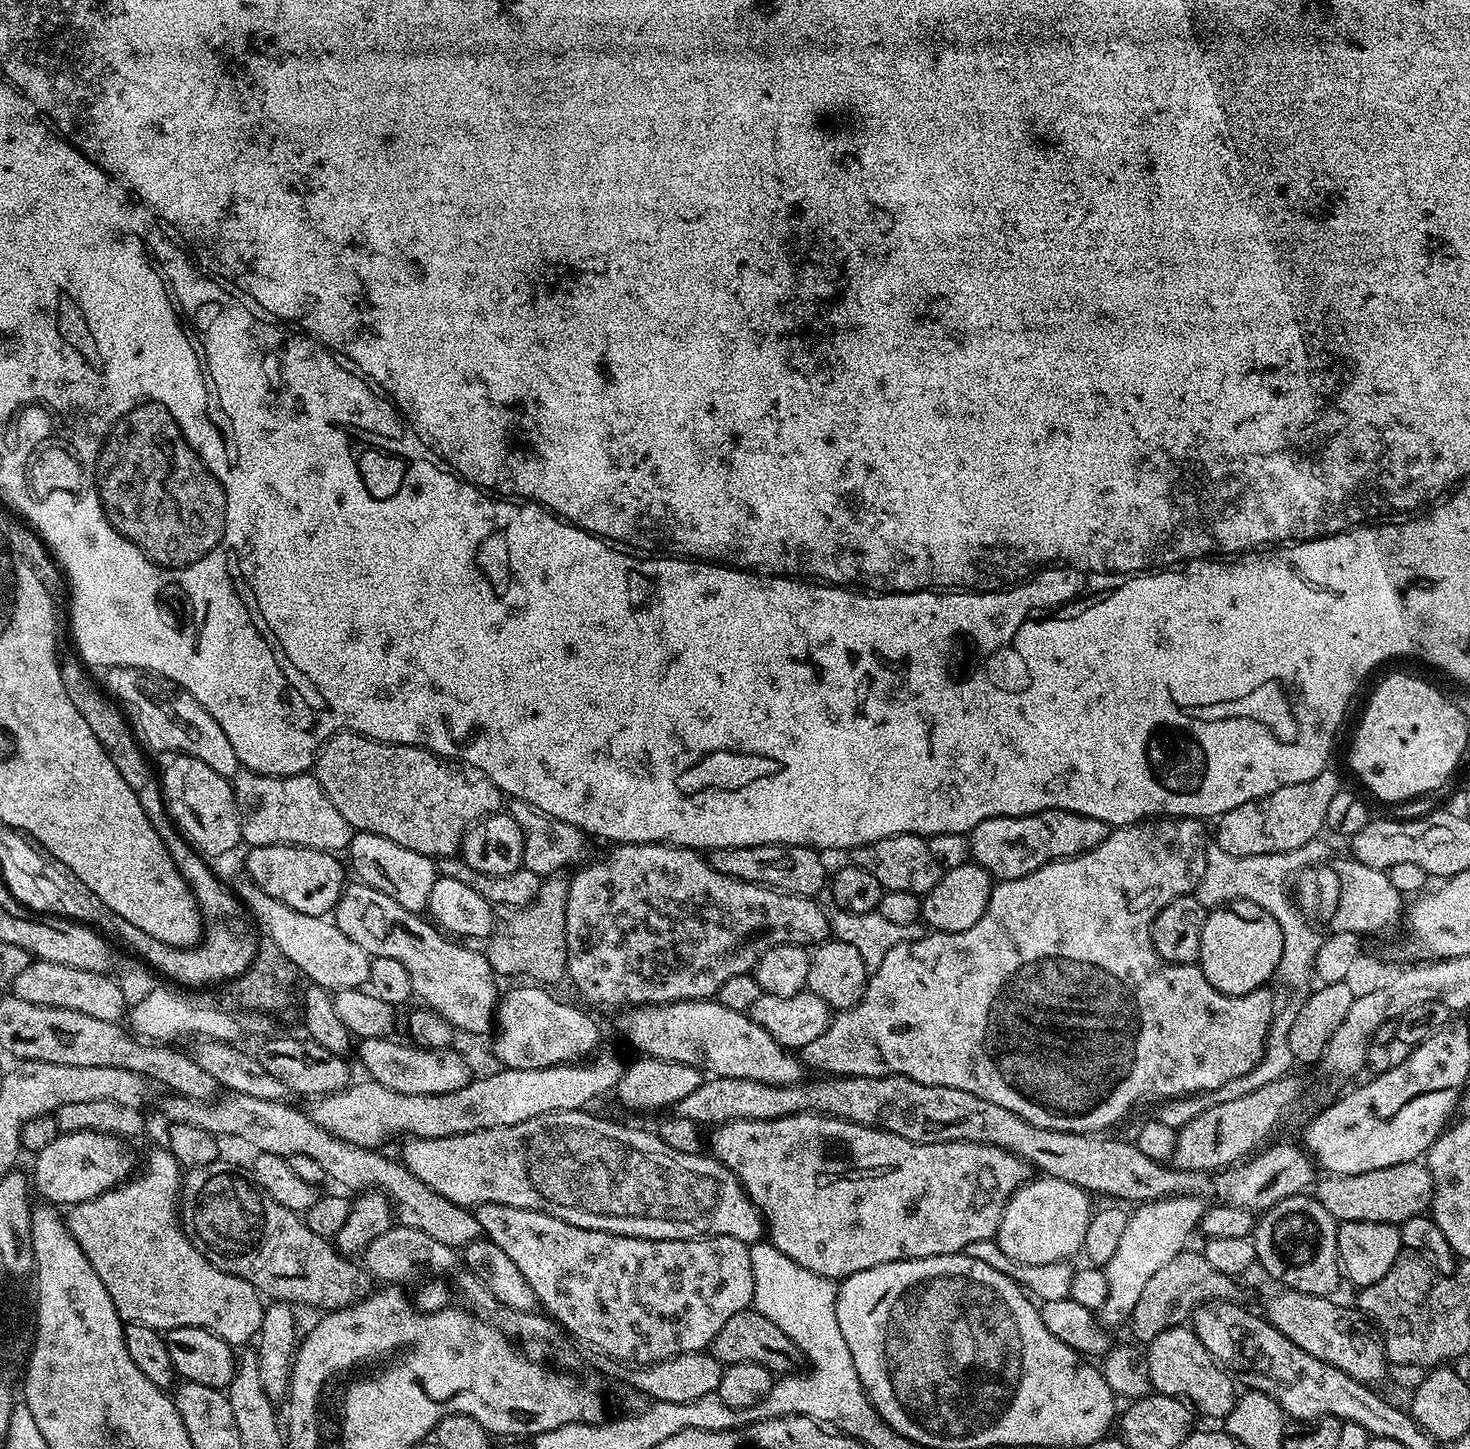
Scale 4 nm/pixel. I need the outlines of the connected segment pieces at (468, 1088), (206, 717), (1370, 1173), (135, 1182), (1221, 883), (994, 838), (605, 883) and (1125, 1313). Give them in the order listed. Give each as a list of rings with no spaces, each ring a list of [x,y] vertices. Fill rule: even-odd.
[[[600,1050],[583,1062],[570,1064],[555,1064],[549,1068],[538,1070],[518,1070],[517,1068],[501,1067],[500,1072],[492,1072],[489,1076],[477,1075],[469,1084],[462,1086],[457,1092],[447,1092],[441,1096],[411,1096],[398,1094],[378,1082],[364,1078],[362,1082],[353,1082],[341,1092],[332,1092],[328,1096],[317,1096],[311,1101],[310,1115],[312,1120],[322,1130],[334,1134],[339,1140],[350,1142],[359,1148],[369,1150],[379,1149],[380,1144],[387,1142],[391,1136],[425,1140],[426,1138],[446,1138],[458,1134],[470,1134],[478,1130],[490,1130],[498,1126],[514,1126],[518,1122],[526,1122],[526,1118],[534,1118],[547,1112],[579,1112],[587,1109],[591,1100],[604,1096],[613,1091],[617,1082],[622,1078],[626,1067],[625,1061],[620,1061],[612,1052]]]
[[[114,666],[103,669],[102,675],[104,692],[122,705],[135,737],[145,749],[153,748],[156,754],[181,752],[202,758],[206,766],[229,778],[241,771],[238,754],[234,754],[234,746],[230,746],[222,726],[214,722],[212,715],[185,688],[178,687],[164,676],[147,672],[145,668]]]
[[[1411,1160],[1400,1166],[1366,1170],[1366,1174],[1325,1175],[1317,1179],[1314,1195],[1337,1222],[1382,1222],[1399,1226],[1431,1209],[1432,1179],[1423,1163]]]
[[[160,1146],[149,1154],[142,1168],[143,1164],[123,1184],[117,1184],[86,1202],[71,1205],[66,1212],[70,1234],[78,1242],[82,1254],[86,1254],[94,1274],[102,1278],[102,1286],[106,1286],[106,1294],[110,1294],[120,1319],[129,1324],[150,1326],[161,1334],[182,1326],[205,1328],[233,1346],[244,1344],[247,1340],[255,1341],[262,1326],[265,1301],[250,1282],[218,1270],[188,1241],[178,1219],[182,1183],[179,1162],[167,1147]]]
[[[1209,858],[1206,862],[1206,874],[1202,878],[1202,882],[1198,882],[1195,890],[1195,898],[1206,910],[1218,908],[1222,904],[1228,903],[1229,900],[1245,900],[1246,902],[1254,902],[1254,906],[1262,906],[1262,910],[1271,912],[1274,922],[1278,922],[1278,926],[1284,935],[1284,959],[1282,966],[1277,968],[1275,979],[1281,980],[1286,987],[1292,991],[1293,1005],[1299,1006],[1306,1002],[1310,989],[1314,984],[1314,969],[1316,959],[1318,958],[1318,950],[1322,939],[1321,933],[1315,927],[1311,928],[1309,921],[1303,912],[1300,911],[1297,901],[1288,893],[1288,884],[1284,880],[1275,880],[1272,876],[1264,876],[1264,872],[1260,869],[1261,861],[1256,858]]]
[[[1052,808],[1029,816],[986,818],[972,828],[968,841],[971,859],[1001,881],[1028,876],[1051,860],[1067,860],[1069,856],[1081,856],[1083,852],[1094,850],[1094,846],[1108,837],[1109,831],[1110,826],[1098,818]]]
[[[618,844],[611,850],[575,869],[566,898],[566,976],[592,1004],[620,1010],[641,1004],[706,1000],[715,997],[728,979],[751,973],[762,954],[774,946],[815,946],[829,939],[828,916],[813,897],[791,896],[718,874],[697,849]]]
[[[1167,1196],[1135,1205],[1128,1212],[1126,1231],[1122,1233],[1110,1262],[1103,1265],[1106,1282],[1110,1282],[1110,1294],[1106,1298],[1106,1306],[1102,1306],[1098,1313],[1101,1324],[1115,1330],[1119,1324],[1127,1325],[1131,1321],[1146,1282],[1150,1282],[1150,1278],[1154,1278],[1154,1274],[1170,1262],[1170,1258],[1189,1247],[1188,1239],[1197,1235],[1205,1207],[1205,1201],[1199,1196]]]

